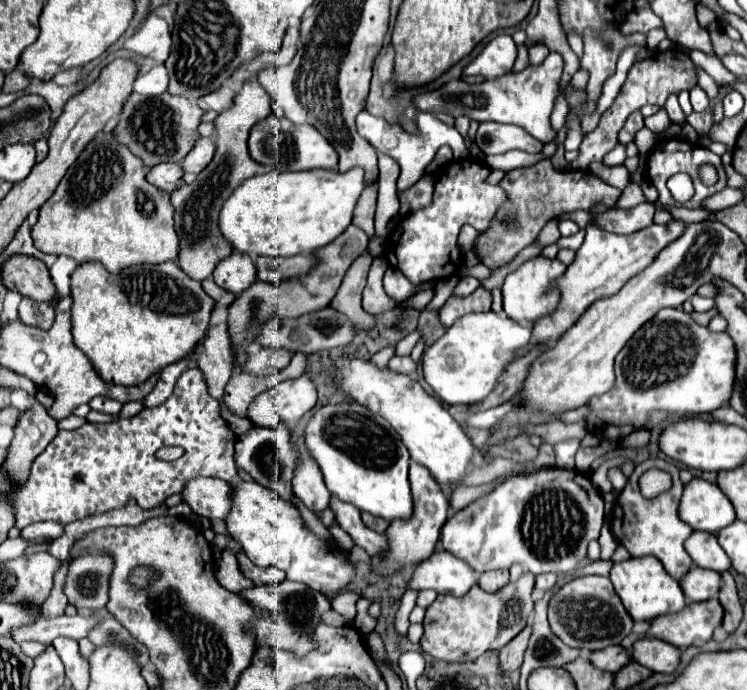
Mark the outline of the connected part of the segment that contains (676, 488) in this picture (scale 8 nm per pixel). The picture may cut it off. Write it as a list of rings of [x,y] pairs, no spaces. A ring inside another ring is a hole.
[[[648,459],[640,465],[636,465],[632,477],[628,479],[628,485],[618,495],[614,511],[612,511],[612,533],[618,539],[618,543],[624,545],[632,557],[644,557],[644,555],[658,557],[662,561],[664,569],[678,581],[692,567],[692,559],[688,557],[688,553],[684,549],[684,541],[690,537],[692,529],[678,517],[678,503],[682,497],[682,489],[684,489],[684,485],[678,477],[678,467],[674,463],[668,463],[664,459]],[[652,467],[670,473],[672,487],[654,499],[646,499],[646,497],[642,497],[642,493],[638,489],[638,479],[644,471],[648,471]]]

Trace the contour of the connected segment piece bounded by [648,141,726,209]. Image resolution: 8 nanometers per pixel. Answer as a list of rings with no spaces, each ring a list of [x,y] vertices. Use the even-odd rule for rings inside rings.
[[[664,141],[664,143],[660,143],[660,145],[650,153],[650,157],[648,157],[648,177],[650,177],[650,183],[658,189],[662,203],[680,205],[680,207],[688,207],[688,209],[698,209],[700,203],[702,203],[706,197],[710,197],[710,195],[714,195],[714,193],[718,193],[718,191],[722,191],[722,189],[726,187],[726,175],[724,175],[720,157],[714,155],[712,151],[704,151],[702,147],[692,147],[688,141],[682,141],[682,143],[678,143],[678,141]],[[706,163],[712,165],[712,167],[716,169],[716,173],[718,173],[718,181],[716,181],[714,185],[710,185],[710,187],[706,187],[706,185],[702,183],[702,179],[700,179],[700,167],[706,165]],[[680,171],[688,173],[688,175],[692,177],[692,181],[694,181],[694,187],[696,187],[696,195],[694,195],[690,201],[686,201],[686,203],[674,201],[674,197],[670,195],[670,191],[668,191],[668,187],[666,187],[666,181],[668,181],[672,175],[680,173]]]

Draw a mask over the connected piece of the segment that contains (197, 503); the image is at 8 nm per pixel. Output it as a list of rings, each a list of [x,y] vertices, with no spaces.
[[[196,477],[180,491],[182,501],[188,503],[196,515],[206,519],[224,519],[228,505],[232,505],[230,495],[232,485],[212,477]]]

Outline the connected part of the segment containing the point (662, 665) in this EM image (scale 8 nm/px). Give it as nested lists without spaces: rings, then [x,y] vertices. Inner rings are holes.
[[[638,639],[634,643],[634,651],[636,653],[632,653],[632,657],[636,657],[640,665],[656,673],[672,673],[680,663],[680,649],[660,639]]]

